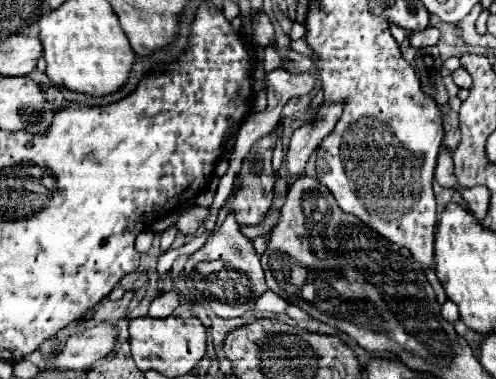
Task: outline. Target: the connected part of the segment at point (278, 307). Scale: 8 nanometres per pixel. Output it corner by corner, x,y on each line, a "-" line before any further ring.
267,291
267,293
263,293
259,299
257,299
257,303
255,303
255,307
259,309
259,311
269,311
269,313
287,313
287,301
285,299
281,299
279,295
275,295
273,291

